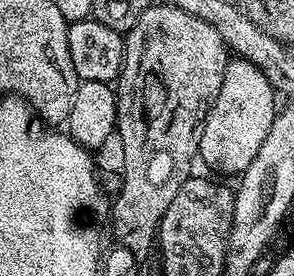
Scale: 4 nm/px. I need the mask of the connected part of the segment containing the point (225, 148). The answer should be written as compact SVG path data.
M233 58L227 63L221 90L206 117L205 128L199 141L199 158L217 172L225 174L243 173L253 162L272 128L277 113L276 91L265 74L255 64L243 58Z

